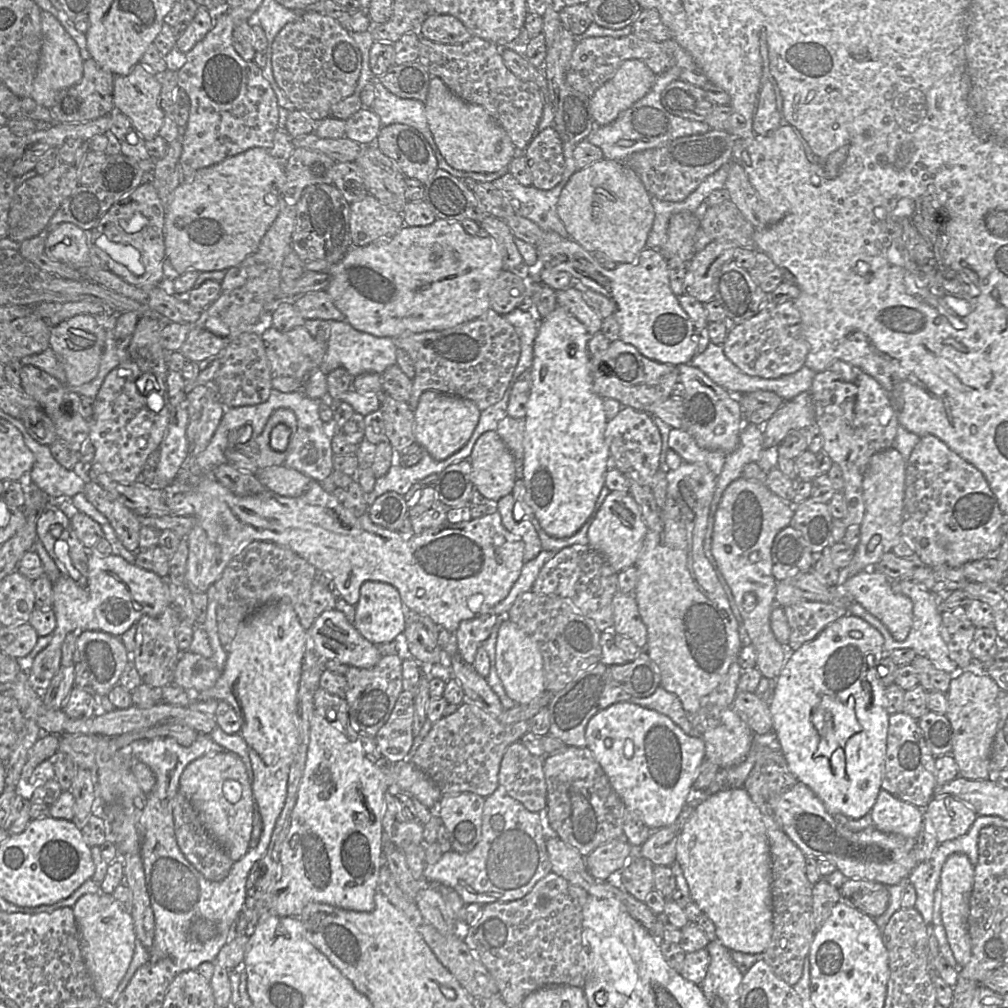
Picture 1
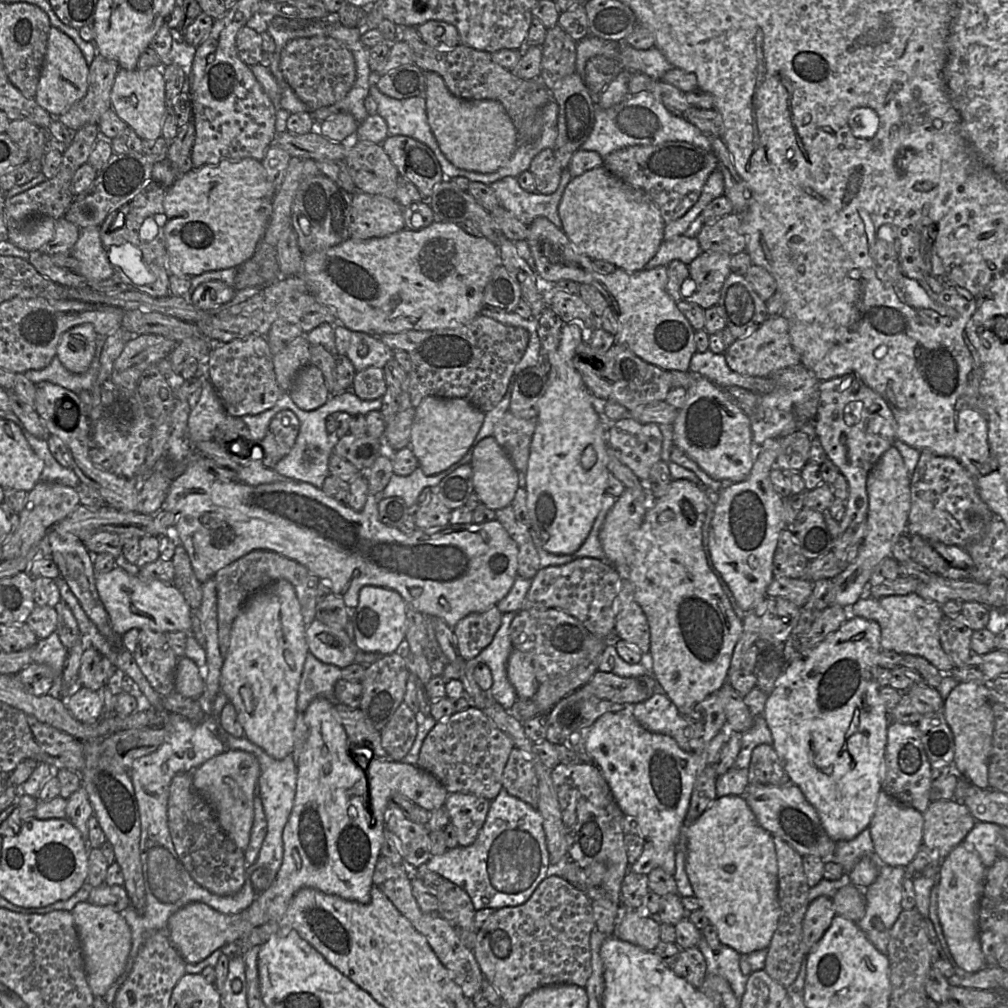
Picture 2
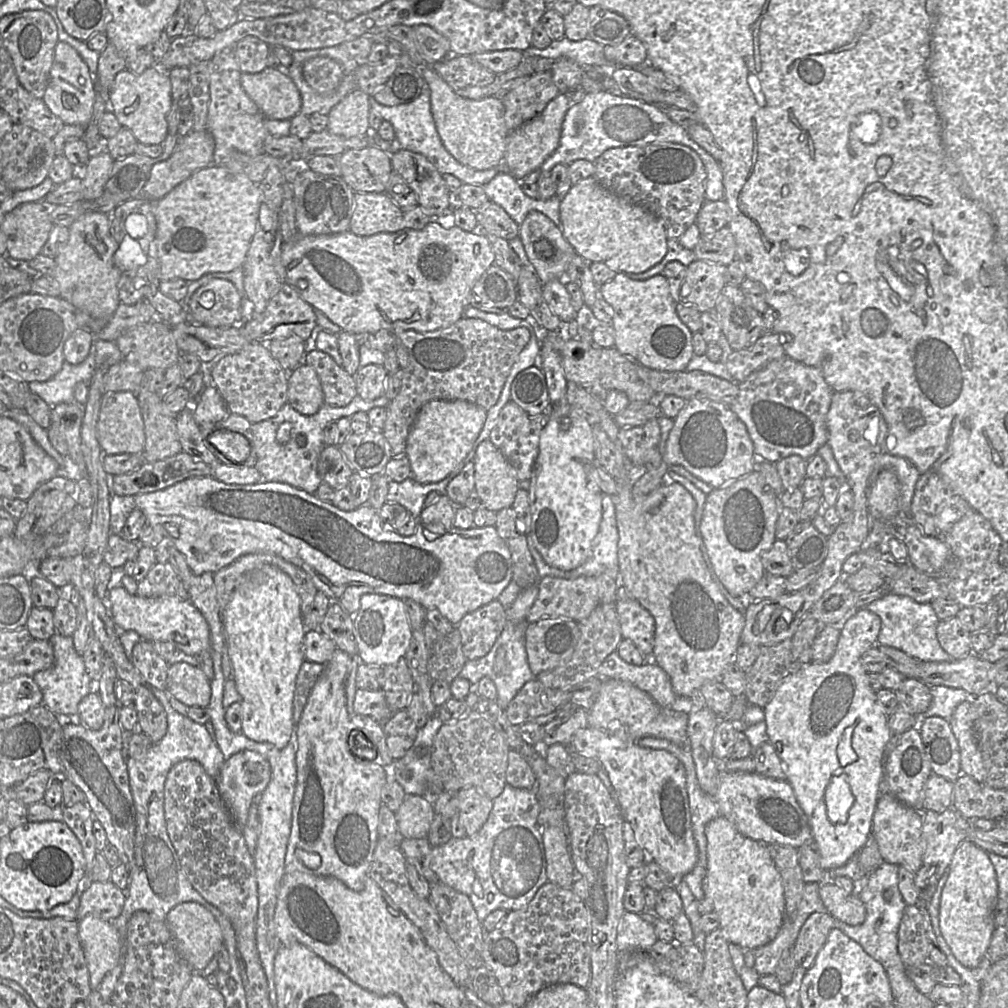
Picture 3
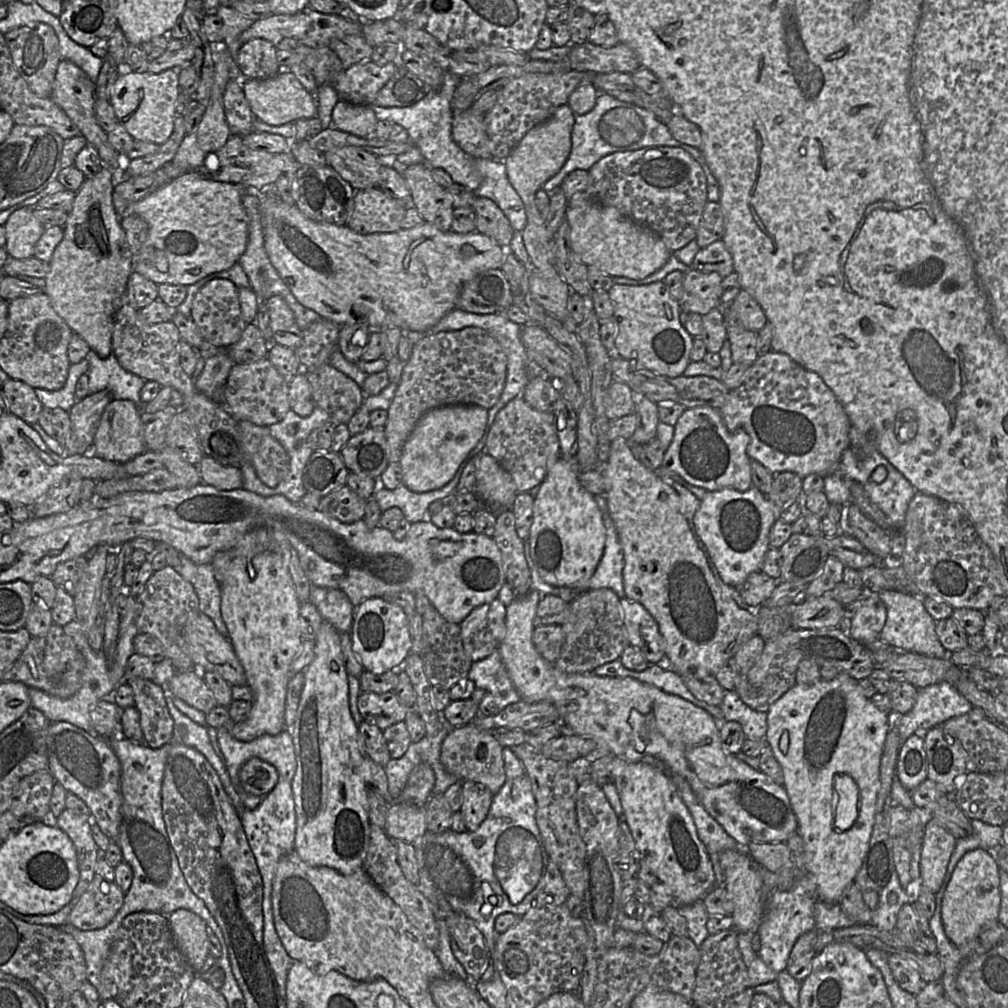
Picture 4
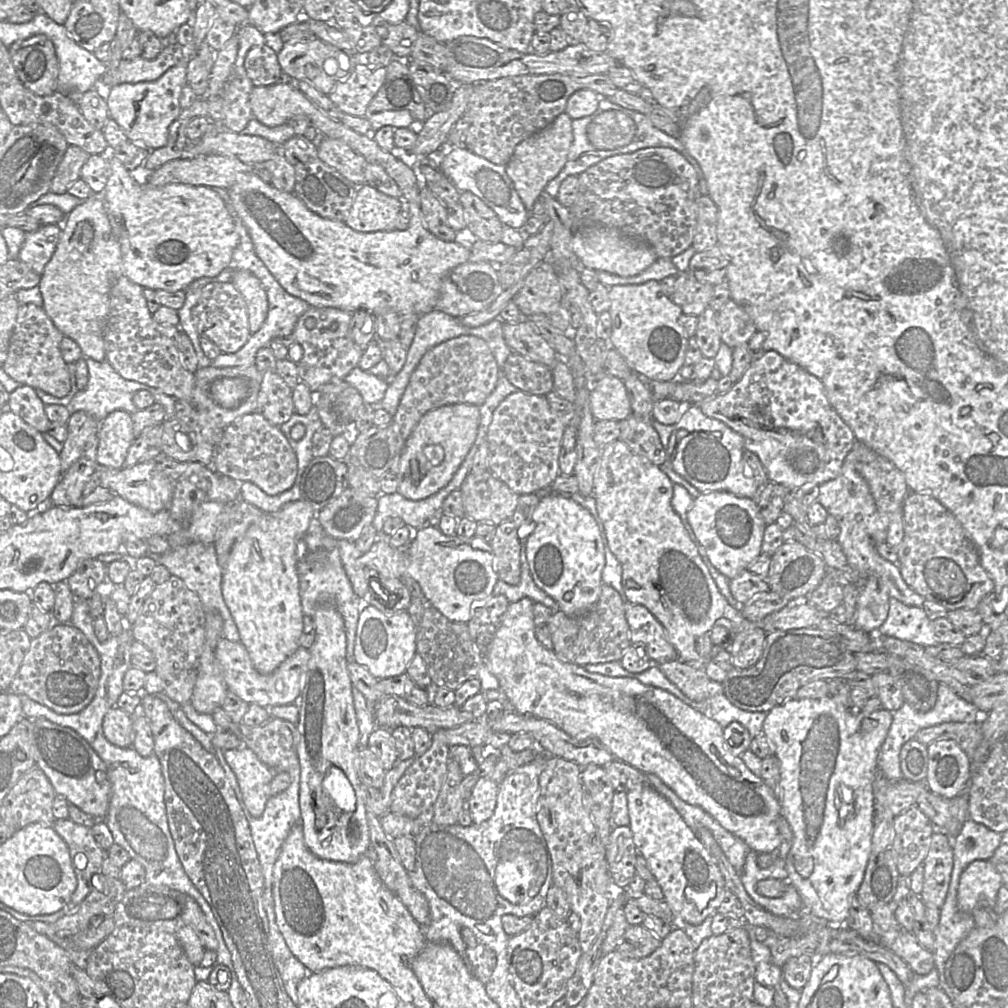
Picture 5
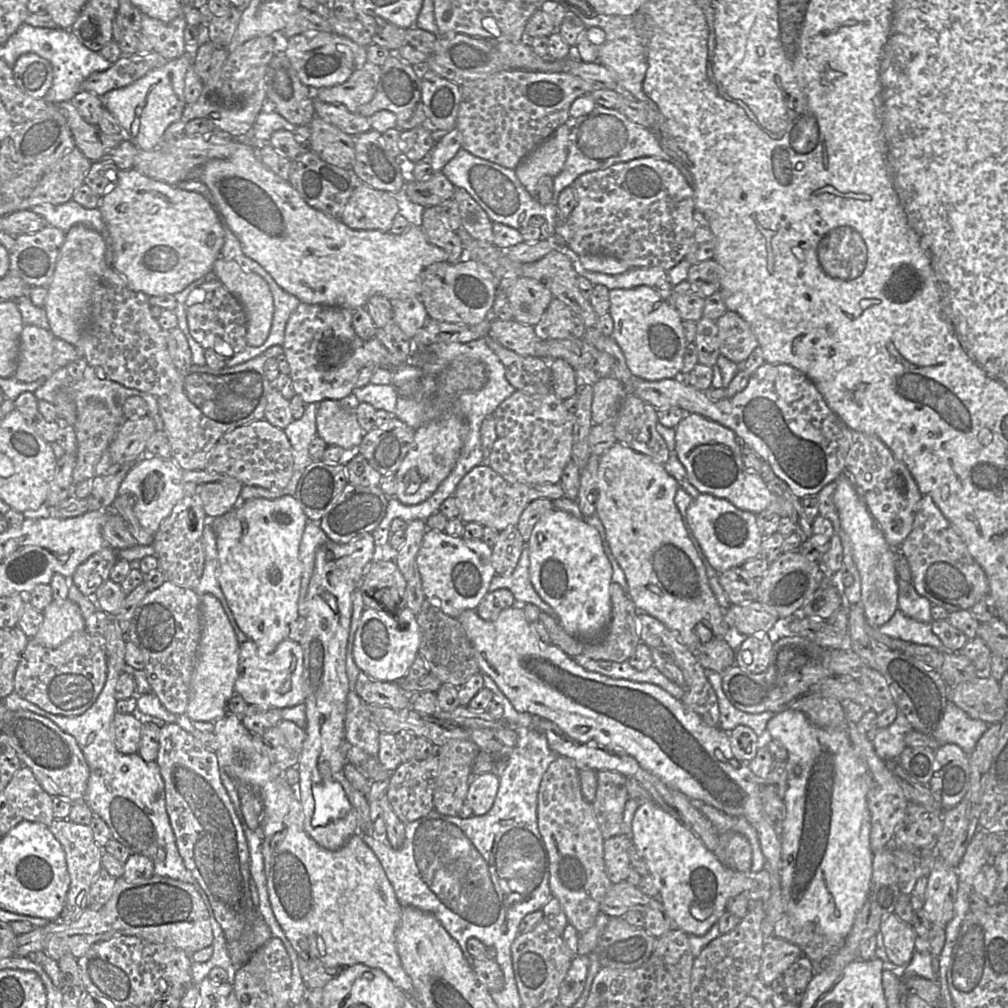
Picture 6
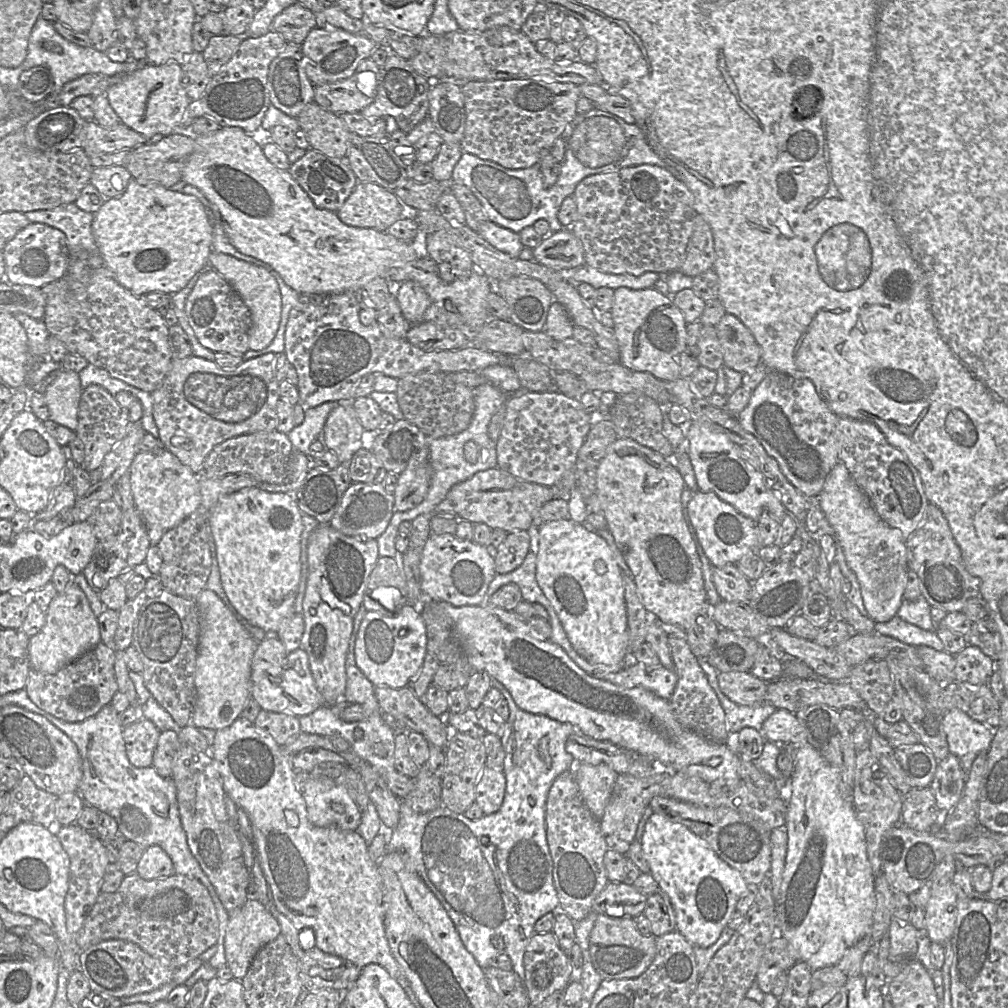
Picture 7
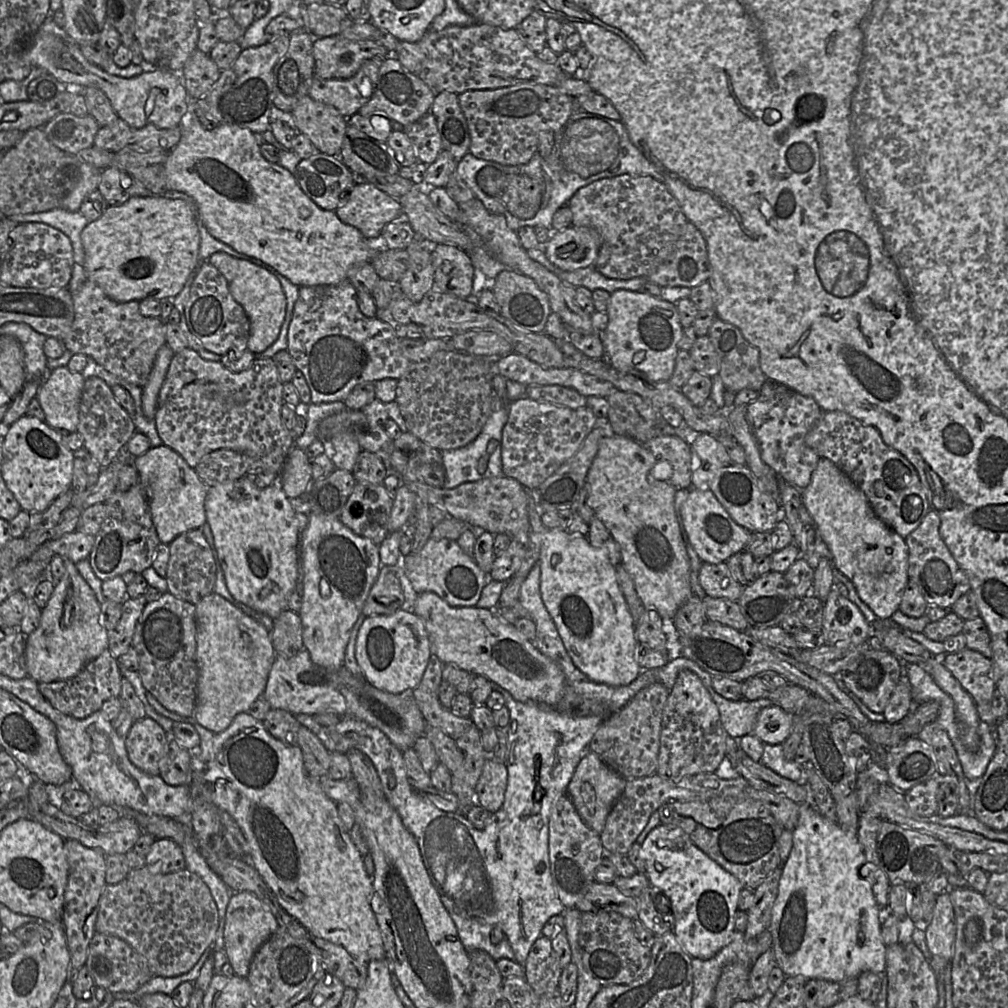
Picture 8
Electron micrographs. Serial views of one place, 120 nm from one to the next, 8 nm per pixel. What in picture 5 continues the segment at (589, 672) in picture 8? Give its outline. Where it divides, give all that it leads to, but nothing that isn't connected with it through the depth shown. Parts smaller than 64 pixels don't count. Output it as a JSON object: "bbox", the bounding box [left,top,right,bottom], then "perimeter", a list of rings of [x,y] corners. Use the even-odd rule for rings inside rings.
{"bbox":[526,494,606,617],"perimeter":[[[561,494],[543,496],[533,512],[535,528],[526,541],[527,561],[535,584],[552,597],[558,608],[570,617],[588,612],[598,601],[602,587],[602,571],[606,563],[604,545],[597,522],[583,506]]]}

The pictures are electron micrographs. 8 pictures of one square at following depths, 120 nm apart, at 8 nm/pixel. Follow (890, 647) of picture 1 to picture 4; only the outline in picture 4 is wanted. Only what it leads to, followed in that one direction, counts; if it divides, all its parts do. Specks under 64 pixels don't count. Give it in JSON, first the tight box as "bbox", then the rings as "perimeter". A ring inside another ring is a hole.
{"bbox":[878,590,949,658],"perimeter":[[[898,590],[880,591],[878,597],[886,607],[886,620],[878,639],[898,651],[924,654],[933,658],[946,658],[948,656],[949,653],[942,646],[935,633],[937,621],[925,609],[921,597]]]}

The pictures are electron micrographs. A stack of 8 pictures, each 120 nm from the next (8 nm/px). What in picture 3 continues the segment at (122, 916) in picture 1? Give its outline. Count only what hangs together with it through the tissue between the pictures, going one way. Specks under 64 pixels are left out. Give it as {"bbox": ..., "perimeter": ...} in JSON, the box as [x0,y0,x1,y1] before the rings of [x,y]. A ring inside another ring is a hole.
{"bbox":[78,914,121,990],"perimeter":[[[91,914],[78,921],[78,934],[89,971],[91,990],[97,990],[103,978],[119,962],[121,939],[112,922]]]}

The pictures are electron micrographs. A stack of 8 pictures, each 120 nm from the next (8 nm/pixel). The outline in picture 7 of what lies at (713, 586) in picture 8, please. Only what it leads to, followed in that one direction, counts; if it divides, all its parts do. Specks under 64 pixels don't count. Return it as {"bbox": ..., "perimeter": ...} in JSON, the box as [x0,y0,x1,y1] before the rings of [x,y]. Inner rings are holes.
{"bbox":[712,564,751,602],"perimeter":[[[735,564],[712,568],[712,582],[722,601],[746,602],[751,592],[751,581],[748,580]]]}

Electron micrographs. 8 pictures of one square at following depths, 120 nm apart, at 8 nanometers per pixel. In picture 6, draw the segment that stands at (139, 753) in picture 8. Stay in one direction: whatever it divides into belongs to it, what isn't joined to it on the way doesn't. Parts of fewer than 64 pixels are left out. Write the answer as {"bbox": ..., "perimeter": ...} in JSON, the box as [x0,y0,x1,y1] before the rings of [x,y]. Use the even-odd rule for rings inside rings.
{"bbox":[113,712,143,754],"perimeter":[[[117,712],[113,719],[116,749],[123,754],[138,753],[143,718],[138,714]]]}

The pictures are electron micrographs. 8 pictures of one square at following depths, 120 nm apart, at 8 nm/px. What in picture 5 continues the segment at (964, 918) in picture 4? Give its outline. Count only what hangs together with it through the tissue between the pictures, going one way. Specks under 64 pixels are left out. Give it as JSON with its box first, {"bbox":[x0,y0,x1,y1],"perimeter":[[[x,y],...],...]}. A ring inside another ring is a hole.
{"bbox":[957,860,1001,913],"perimeter":[[[989,860],[973,861],[960,876],[957,890],[959,909],[972,913],[975,908],[993,908],[1001,885],[1001,875]]]}

